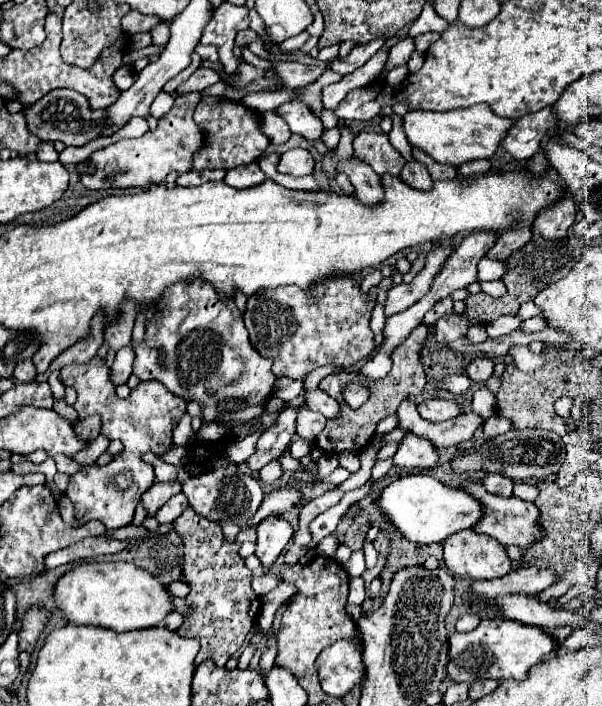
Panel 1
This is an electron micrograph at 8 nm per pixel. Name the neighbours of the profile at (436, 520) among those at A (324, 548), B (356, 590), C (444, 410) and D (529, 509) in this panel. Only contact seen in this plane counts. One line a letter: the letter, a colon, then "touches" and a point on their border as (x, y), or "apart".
A: apart
B: apart
C: apart
D: touches (477, 501)

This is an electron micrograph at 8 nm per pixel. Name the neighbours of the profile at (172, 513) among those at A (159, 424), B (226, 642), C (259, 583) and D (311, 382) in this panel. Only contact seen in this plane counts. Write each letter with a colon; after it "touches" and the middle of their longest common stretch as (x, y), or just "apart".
A: apart
B: touches (181, 513)
C: apart
D: apart

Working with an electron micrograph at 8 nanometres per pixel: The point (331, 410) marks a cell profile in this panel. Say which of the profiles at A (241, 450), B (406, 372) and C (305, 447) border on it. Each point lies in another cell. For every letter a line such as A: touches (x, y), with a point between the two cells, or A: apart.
A: apart
B: touches (335, 399)
C: apart

